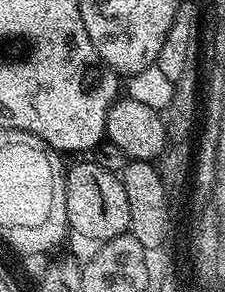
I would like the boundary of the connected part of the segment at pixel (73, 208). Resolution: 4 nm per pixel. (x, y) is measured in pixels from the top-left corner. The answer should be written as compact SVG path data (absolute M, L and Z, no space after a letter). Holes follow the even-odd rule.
M80 159L62 177L66 187L66 219L74 234L88 241L103 243L120 237L130 230L130 199L126 199L126 187L117 174L106 171L94 159ZM88 160L88 161L84 161Z

